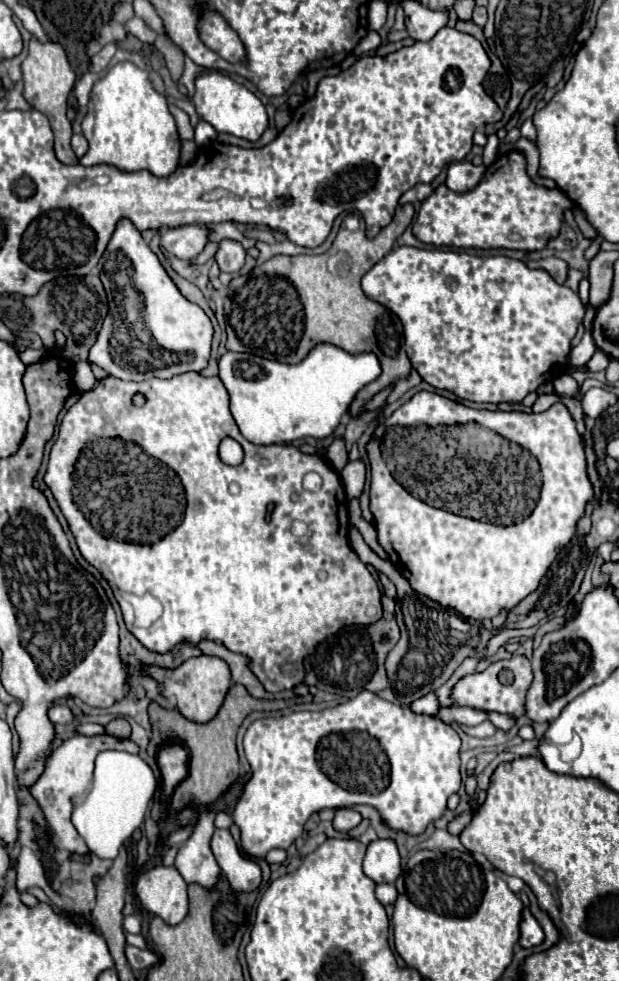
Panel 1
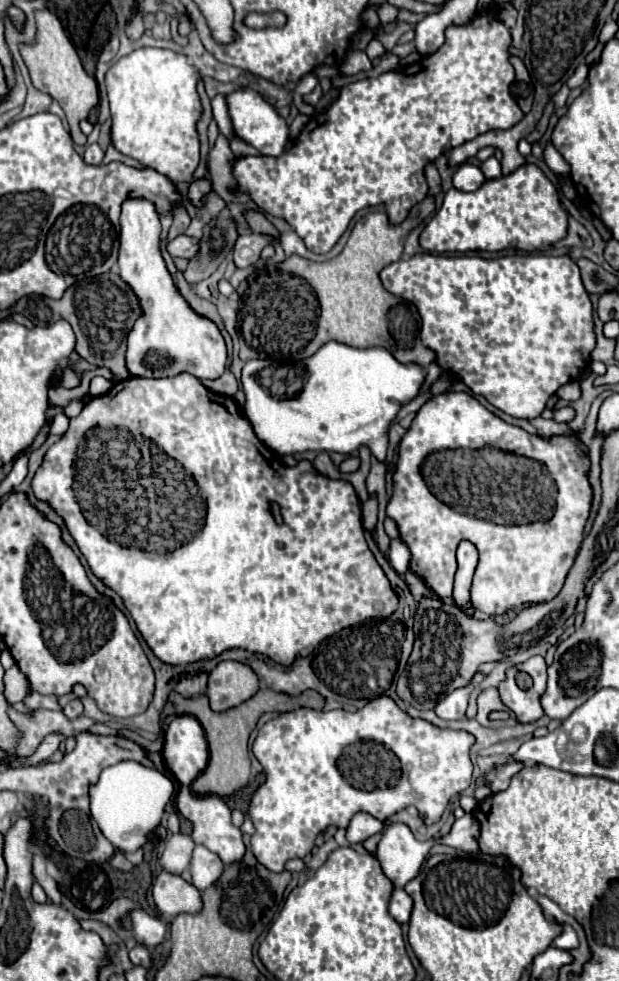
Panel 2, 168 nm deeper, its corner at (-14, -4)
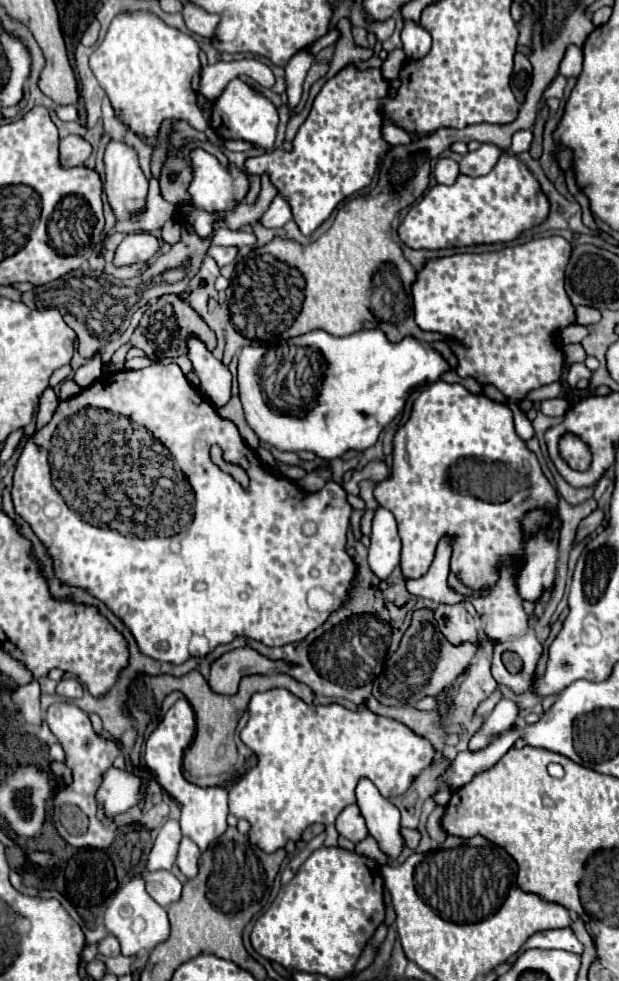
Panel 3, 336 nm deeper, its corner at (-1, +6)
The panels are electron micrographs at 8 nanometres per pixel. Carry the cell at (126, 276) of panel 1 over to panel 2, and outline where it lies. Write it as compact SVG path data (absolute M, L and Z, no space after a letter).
M126 199L122 205L120 217L120 257L118 257L118 275L132 287L138 297L142 315L134 321L132 331L128 333L126 347L126 369L134 377L156 379L156 377L176 377L180 373L190 373L198 379L216 379L226 371L226 343L216 327L216 323L204 315L198 315L188 301L178 291L172 273L168 271L164 257L160 253L160 217L154 211L154 205L146 199Z

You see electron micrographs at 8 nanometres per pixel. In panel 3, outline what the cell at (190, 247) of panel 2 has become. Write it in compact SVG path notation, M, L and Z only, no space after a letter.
M129 233L117 245L113 265L127 267L127 265L147 261L157 253L157 249L159 249L159 243L153 235L149 235L149 233Z

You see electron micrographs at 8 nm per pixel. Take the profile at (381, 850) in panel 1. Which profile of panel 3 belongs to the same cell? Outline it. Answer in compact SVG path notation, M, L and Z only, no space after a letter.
M367 777L359 779L355 797L361 815L367 821L369 835L379 841L381 849L389 857L397 857L403 849L403 837L399 835L399 809L389 799L385 799Z

